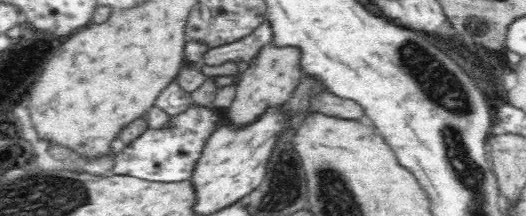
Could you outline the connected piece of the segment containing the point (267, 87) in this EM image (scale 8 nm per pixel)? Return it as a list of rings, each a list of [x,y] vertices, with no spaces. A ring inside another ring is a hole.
[[[273,44],[264,46],[259,56],[248,65],[247,70],[240,76],[235,98],[227,112],[227,120],[233,127],[251,126],[251,123],[259,122],[261,115],[267,114],[267,110],[284,108],[304,77],[300,65],[300,51],[293,46],[287,48],[279,48]],[[277,102],[281,106],[277,106]]]

